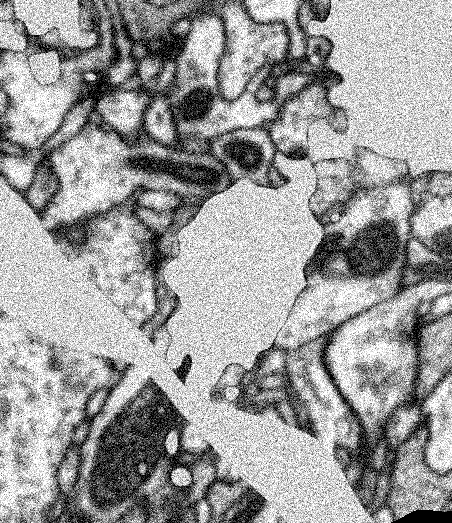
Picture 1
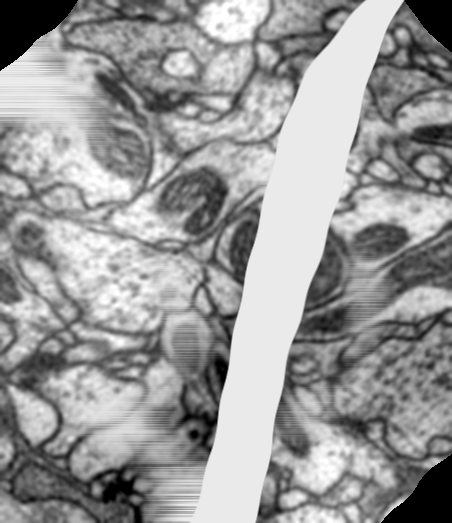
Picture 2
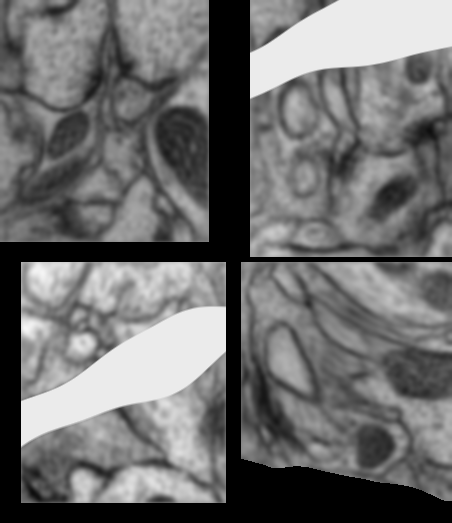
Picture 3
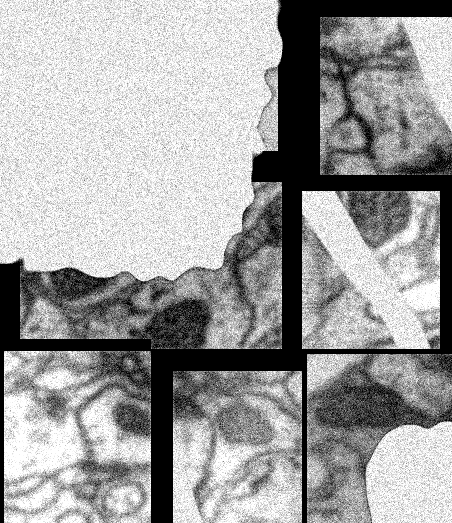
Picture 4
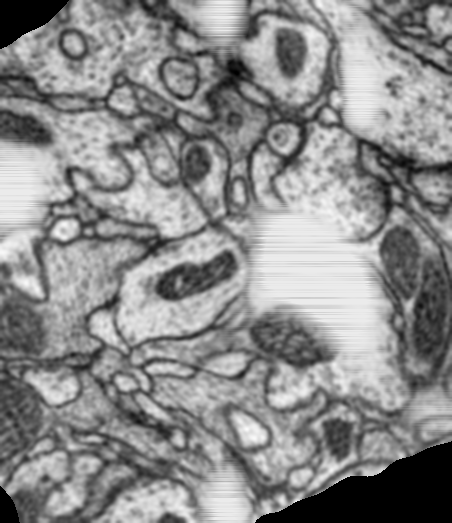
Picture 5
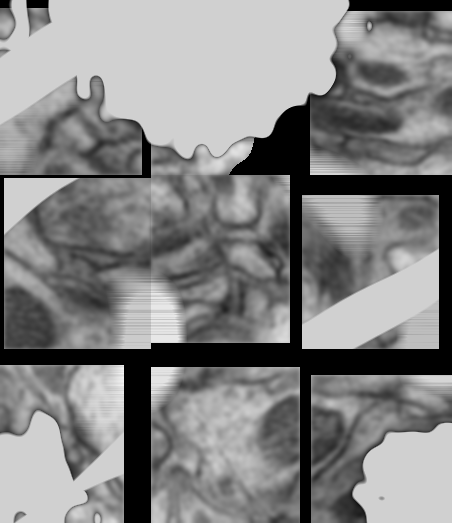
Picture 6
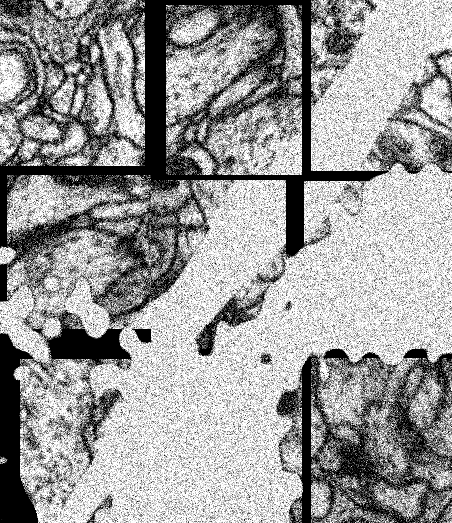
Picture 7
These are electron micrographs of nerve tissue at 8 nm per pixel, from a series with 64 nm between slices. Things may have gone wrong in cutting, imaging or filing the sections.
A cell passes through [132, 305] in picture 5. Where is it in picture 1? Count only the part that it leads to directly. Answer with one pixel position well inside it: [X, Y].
[356, 251]

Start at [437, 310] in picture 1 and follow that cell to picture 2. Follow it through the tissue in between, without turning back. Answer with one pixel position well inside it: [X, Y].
[187, 107]

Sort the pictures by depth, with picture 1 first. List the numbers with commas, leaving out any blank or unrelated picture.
1, 2, 7, 6, 4, 3, 5

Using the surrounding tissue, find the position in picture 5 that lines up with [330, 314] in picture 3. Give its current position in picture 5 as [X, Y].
[205, 360]

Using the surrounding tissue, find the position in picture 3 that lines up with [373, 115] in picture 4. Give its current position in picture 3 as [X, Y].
[70, 17]

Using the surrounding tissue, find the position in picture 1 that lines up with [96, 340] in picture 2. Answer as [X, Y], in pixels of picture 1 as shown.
[296, 83]

